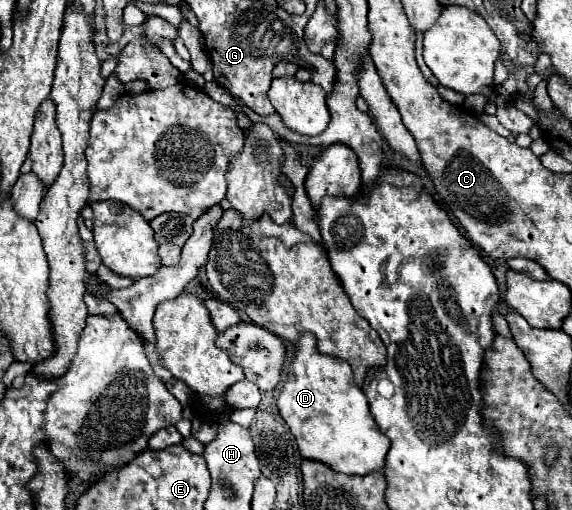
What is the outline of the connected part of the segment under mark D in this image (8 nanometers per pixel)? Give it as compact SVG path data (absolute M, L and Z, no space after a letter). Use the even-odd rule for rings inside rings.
M307 332L297 338L295 354L287 366L287 376L277 398L279 414L289 424L299 454L343 474L365 476L373 470L383 470L389 438L379 432L369 412L369 402L355 384L353 368L341 358L321 354L315 342L317 338Z

